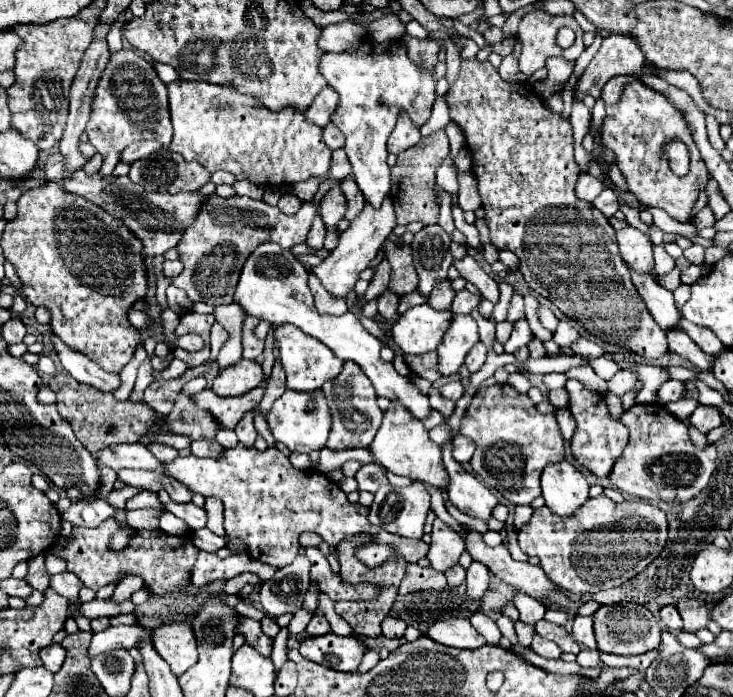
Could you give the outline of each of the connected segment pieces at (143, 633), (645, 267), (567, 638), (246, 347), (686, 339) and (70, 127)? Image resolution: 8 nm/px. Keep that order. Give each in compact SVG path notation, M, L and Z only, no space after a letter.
M119 625L119 627L107 627L101 633L93 635L93 641L89 645L89 657L95 657L105 651L113 649L133 649L139 645L139 637L151 637L153 629L147 629L143 625Z
M625 227L617 231L617 243L619 243L619 251L623 261L635 269L635 271L643 271L649 273L653 267L653 243L649 241L649 237L635 229L635 227Z
M541 619L539 623L535 623L535 631L543 637L543 639L549 639L553 643L557 643L565 653L579 653L581 647L577 645L577 641L567 633L565 627L561 625L555 625L555 623L549 623L545 619Z
M248 316L243 322L243 357L245 359L257 359L265 349L263 339L257 339L253 335L253 329L260 321L261 319Z
M671 329L671 333L667 333L667 341L669 341L669 351L687 357L701 371L711 371L711 363L715 357L703 353L683 329Z
M95 39L95 41L89 45L89 49L85 51L85 57L83 57L83 61L81 61L81 67L79 67L79 71L77 71L77 75L75 75L75 81L73 81L73 87L71 87L67 127L65 127L63 137L61 137L61 141L59 141L59 153L67 157L67 167L69 167L71 171L79 169L81 165L85 165L85 163L89 161L89 157L85 157L83 153L79 153L77 145L79 145L79 135L85 131L85 125L87 125L89 115L91 115L91 101L93 101L93 97L95 97L95 85L99 83L99 77L101 77L105 65L107 65L107 61L109 61L107 41Z

